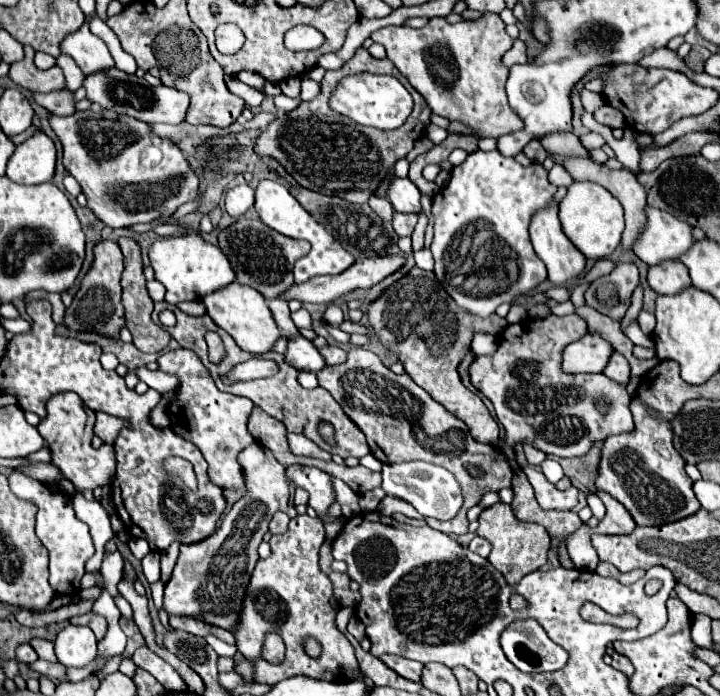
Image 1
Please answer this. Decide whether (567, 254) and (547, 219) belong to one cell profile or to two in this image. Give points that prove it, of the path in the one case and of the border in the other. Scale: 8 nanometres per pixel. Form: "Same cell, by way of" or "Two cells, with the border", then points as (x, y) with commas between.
Same cell, by way of (556, 237)

